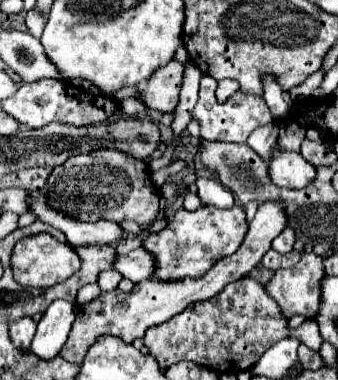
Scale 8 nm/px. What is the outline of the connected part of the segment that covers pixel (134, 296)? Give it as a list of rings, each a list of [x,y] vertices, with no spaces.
[[[265,201],[259,205],[255,219],[249,223],[249,231],[241,243],[241,247],[229,255],[213,263],[213,267],[201,277],[201,279],[181,279],[173,283],[163,281],[143,281],[135,283],[131,293],[123,293],[121,289],[115,289],[111,293],[101,293],[99,299],[93,299],[91,303],[85,303],[83,307],[75,307],[75,323],[69,333],[67,343],[59,351],[59,355],[69,363],[81,363],[83,355],[89,351],[91,343],[99,339],[99,335],[113,335],[123,339],[125,343],[133,343],[137,337],[143,337],[149,327],[155,327],[159,323],[165,323],[173,315],[181,313],[185,307],[197,301],[205,301],[215,297],[227,283],[239,281],[241,277],[247,277],[253,267],[259,265],[261,257],[271,249],[271,241],[287,227],[287,213],[283,211],[283,203]]]

